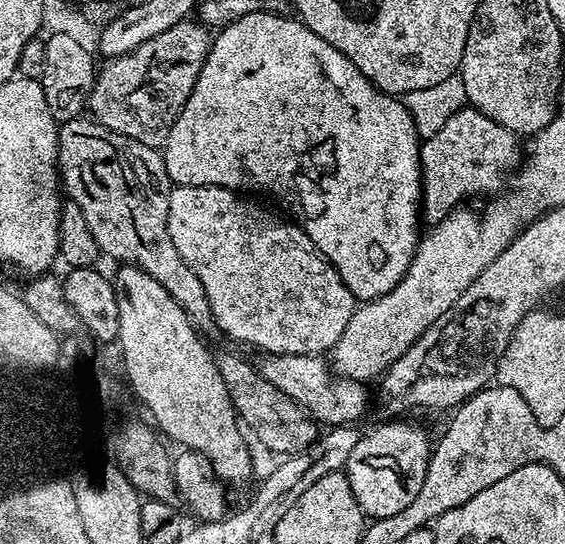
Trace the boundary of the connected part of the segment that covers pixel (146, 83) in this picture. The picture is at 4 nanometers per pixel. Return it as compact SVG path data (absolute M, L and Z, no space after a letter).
M186 19L175 23L175 27L167 27L155 39L147 39L135 51L106 60L105 66L96 70L89 96L87 109L92 120L144 145L164 146L169 129L199 79L210 44L210 30L200 20Z

